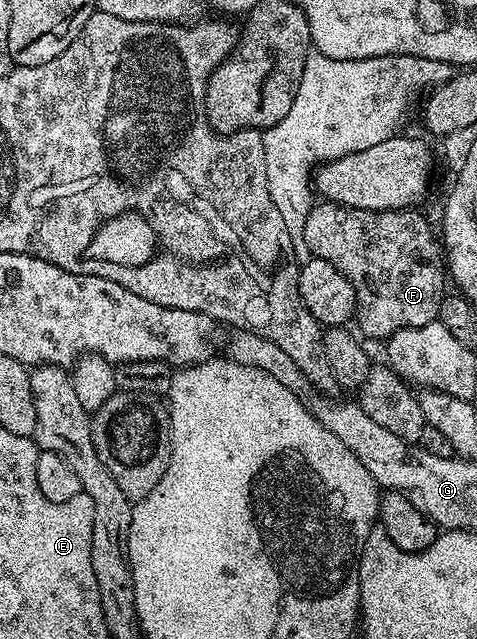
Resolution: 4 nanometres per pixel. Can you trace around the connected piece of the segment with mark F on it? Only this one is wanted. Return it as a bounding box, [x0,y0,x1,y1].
[304,201,448,341]

